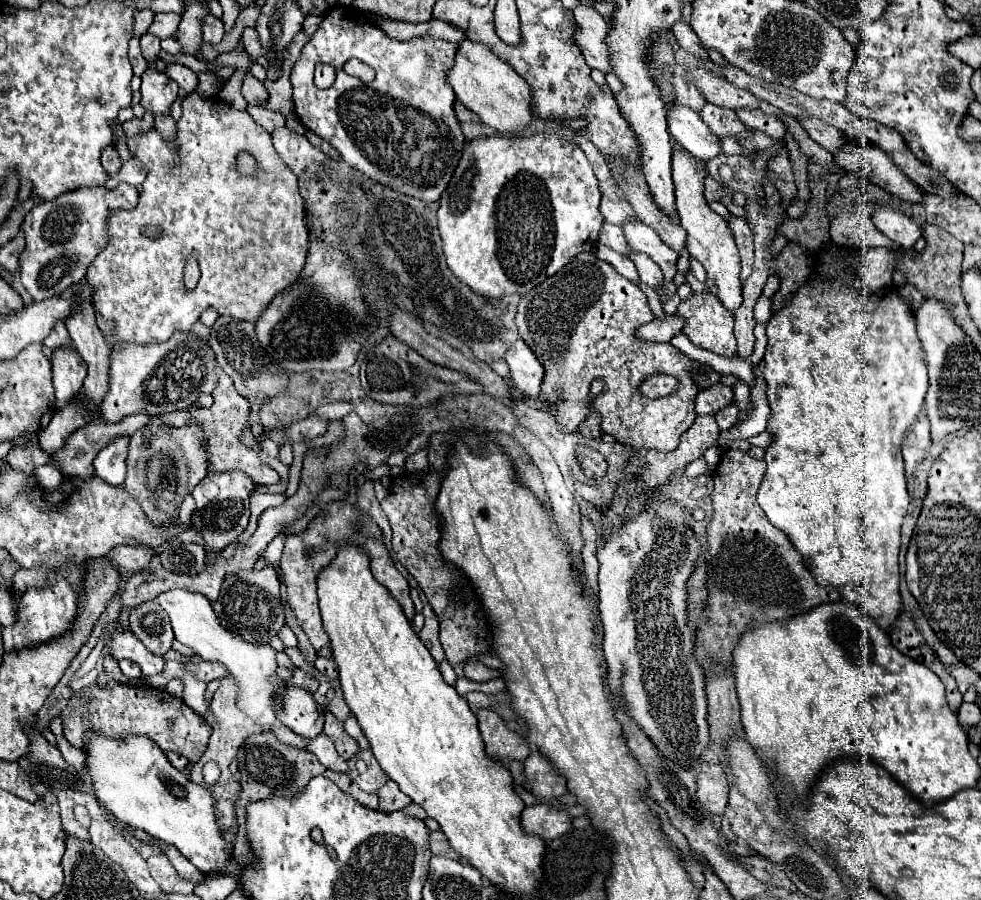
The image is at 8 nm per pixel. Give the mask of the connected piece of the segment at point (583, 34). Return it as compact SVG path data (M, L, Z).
M578 5L574 9L574 21L578 25L576 43L580 43L588 67L600 69L602 73L612 73L612 65L608 63L610 53L606 45L608 23L604 17L600 17L600 13L592 7Z

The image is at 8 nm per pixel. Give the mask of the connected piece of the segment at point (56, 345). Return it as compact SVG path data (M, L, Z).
M58 323L56 329L52 329L52 335L48 335L48 339L44 339L44 345L48 349L62 349L62 347L72 347L72 337L66 331L64 323Z

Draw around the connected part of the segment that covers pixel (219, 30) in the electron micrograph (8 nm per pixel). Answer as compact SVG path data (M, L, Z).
M208 15L204 19L204 29L202 31L204 31L204 41L216 45L224 37L224 23L222 23L222 19L218 19L214 15Z

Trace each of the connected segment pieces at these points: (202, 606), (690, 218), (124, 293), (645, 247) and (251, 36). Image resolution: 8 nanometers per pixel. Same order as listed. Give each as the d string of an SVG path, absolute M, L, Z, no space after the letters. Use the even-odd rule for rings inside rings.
M174 589L158 595L156 601L168 613L174 635L182 645L194 649L194 653L200 655L204 661L218 661L230 671L230 675L236 679L238 685L236 693L238 709L260 725L272 725L276 719L276 707L280 705L276 701L282 699L282 693L288 687L288 681L276 673L278 669L276 651L268 643L248 643L238 633L228 631L212 611L212 603L200 593Z
M676 151L672 155L672 175L676 187L676 213L680 215L680 223L688 233L688 251L696 257L706 269L706 285L714 297L722 301L728 311L736 311L742 305L742 281L740 281L740 255L734 243L732 231L728 223L714 213L702 191L704 191L704 173L698 173L696 159L688 153Z
M198 93L186 95L184 105L182 105L182 117L178 121L178 133L174 141L164 141L160 137L158 131L148 131L142 133L134 139L128 139L128 149L134 157L138 157L146 167L148 167L148 177L144 181L144 193L140 193L140 203L138 207L130 209L130 211L112 211L112 215L108 217L110 225L110 243L108 247L94 259L94 263L88 267L88 283L94 287L94 309L96 309L96 319L98 319L98 327L104 333L104 339L110 343L112 349L116 347L124 347L124 343L152 343L152 341L164 341L168 337L172 337L172 331L182 329L182 331L190 331L192 325L200 319L202 311L206 307L214 307L220 315L230 315L234 319L246 319L246 321L256 321L260 317L260 313L268 307L268 303L274 299L274 295L280 289L286 289L288 285L292 285L302 267L304 267L304 259L308 253L308 229L306 229L306 211L304 211L304 199L302 199L302 209L300 209L300 191L298 191L298 181L296 175L292 175L292 171L286 167L286 163L278 157L278 153L274 151L272 139L270 135L254 123L254 119L246 113L246 111L238 111L234 107L230 107L226 101L222 99L202 99ZM240 151L248 151L256 157L260 169L256 175L246 177L242 173L236 171L236 155ZM146 225L158 225L162 227L162 235L154 241L146 239L140 229ZM194 255L198 259L202 277L198 281L198 285L194 289L186 289L184 287L184 263L186 257Z
M640 219L628 221L622 225L626 239L630 241L634 251L646 253L648 257L660 257L660 255L678 255L674 249L670 249L658 235L652 231L652 227L644 225Z
M246 27L242 32L241 40L249 55L254 58L264 56L268 61L271 60L271 57L267 55L260 44L258 32L255 27Z

